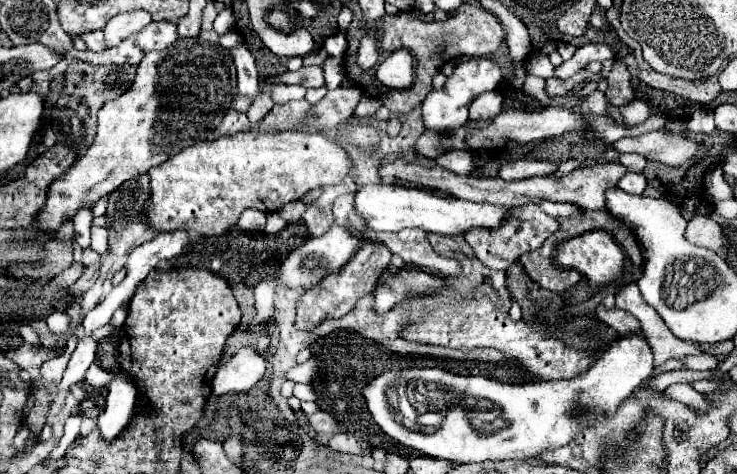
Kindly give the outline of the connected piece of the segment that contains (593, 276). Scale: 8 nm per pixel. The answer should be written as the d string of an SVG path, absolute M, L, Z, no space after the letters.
M589 231L589 233L581 233L577 237L561 241L555 249L553 261L555 261L555 265L559 265L563 269L575 269L575 271L587 275L591 285L599 285L599 283L605 285L605 283L615 283L615 279L621 277L625 255L609 233Z

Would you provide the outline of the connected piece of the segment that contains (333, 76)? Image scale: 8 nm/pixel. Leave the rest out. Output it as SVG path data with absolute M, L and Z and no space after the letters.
M327 55L327 59L323 61L321 69L325 71L325 87L327 87L327 89L335 89L335 87L341 85L341 81L343 81L343 77L345 77L343 57Z

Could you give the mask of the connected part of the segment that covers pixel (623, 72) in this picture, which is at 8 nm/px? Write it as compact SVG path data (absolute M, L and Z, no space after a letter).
M615 61L607 81L609 81L609 87L607 87L605 95L611 105L621 107L621 105L627 105L635 99L635 91L631 87L631 75L629 75L627 67L621 65L619 61Z

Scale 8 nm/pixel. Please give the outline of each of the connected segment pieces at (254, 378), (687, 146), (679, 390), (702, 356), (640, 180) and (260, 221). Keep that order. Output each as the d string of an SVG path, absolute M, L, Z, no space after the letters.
M241 347L231 361L223 363L213 379L213 393L243 393L249 391L265 375L267 359L265 353L253 347Z
M667 129L649 131L639 137L623 137L611 145L617 153L639 153L647 159L665 163L669 167L679 167L689 161L699 145L687 139L683 133L671 133Z
M677 383L677 385L669 385L667 387L667 395L669 397L675 397L677 401L681 403L687 403L689 407L697 409L697 411L707 411L707 403L703 401L703 397L691 387L691 385L683 385L683 383Z
M699 353L699 355L687 355L685 365L695 371L713 371L719 367L719 361L707 353Z
M625 173L621 177L621 181L617 183L619 189L623 189L625 193L631 193L631 195L641 195L645 185L647 185L647 179L641 173Z
M247 209L247 211L243 211L243 215L239 219L239 227L245 231L253 231L253 233L263 231L265 229L265 217L267 215L257 211L257 209Z

